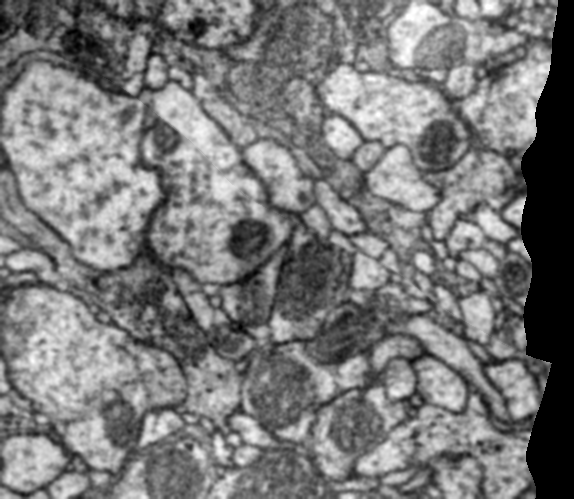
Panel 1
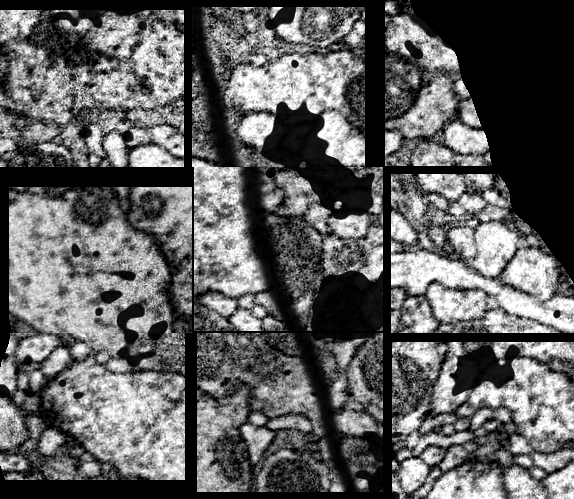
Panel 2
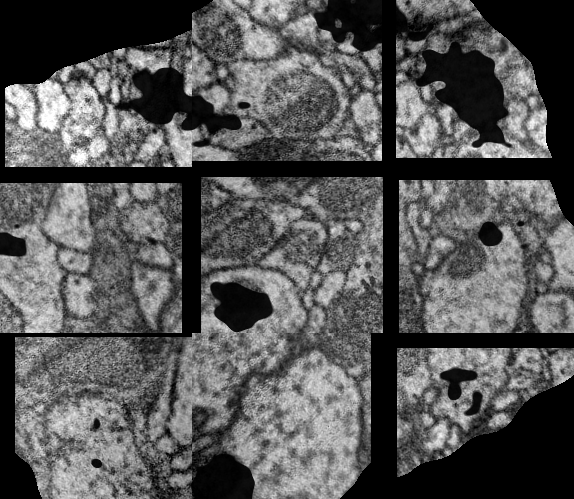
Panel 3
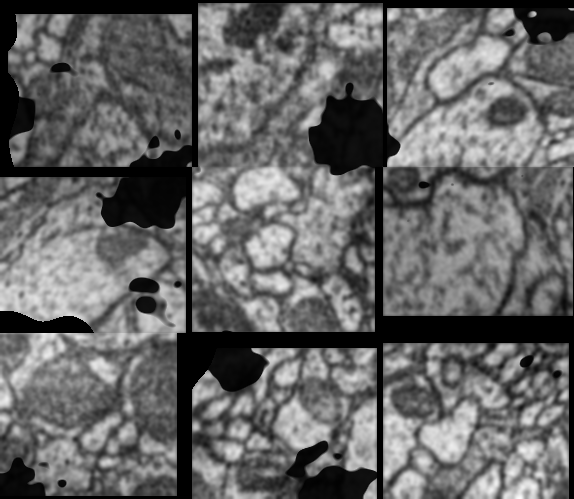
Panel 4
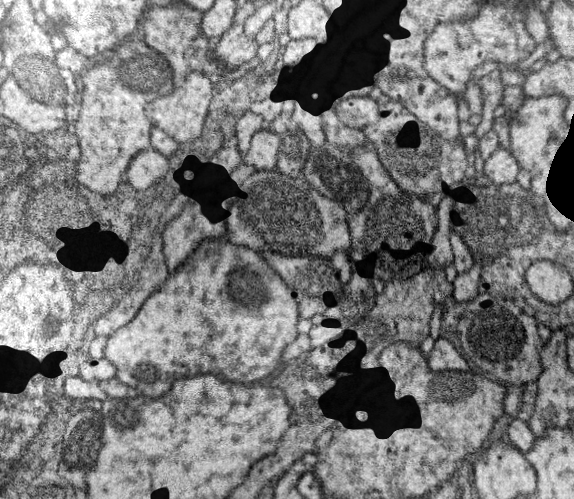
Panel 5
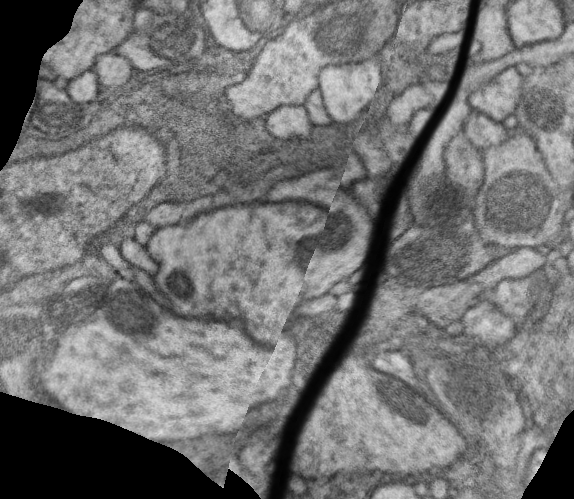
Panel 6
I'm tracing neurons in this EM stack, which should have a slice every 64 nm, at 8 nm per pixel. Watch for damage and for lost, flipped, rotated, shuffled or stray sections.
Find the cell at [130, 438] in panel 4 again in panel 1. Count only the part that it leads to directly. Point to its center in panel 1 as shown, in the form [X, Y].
[244, 456]

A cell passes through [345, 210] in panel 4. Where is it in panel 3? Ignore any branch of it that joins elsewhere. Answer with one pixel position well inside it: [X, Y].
[213, 22]

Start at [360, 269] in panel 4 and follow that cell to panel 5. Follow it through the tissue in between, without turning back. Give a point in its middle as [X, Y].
[472, 94]

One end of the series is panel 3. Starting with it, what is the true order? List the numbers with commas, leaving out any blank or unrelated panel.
3, 6, 2, 5, 1, 4

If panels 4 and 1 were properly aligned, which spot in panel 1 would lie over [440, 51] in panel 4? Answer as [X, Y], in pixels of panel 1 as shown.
[293, 145]

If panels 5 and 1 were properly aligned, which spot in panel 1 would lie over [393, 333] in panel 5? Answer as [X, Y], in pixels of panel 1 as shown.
[192, 373]

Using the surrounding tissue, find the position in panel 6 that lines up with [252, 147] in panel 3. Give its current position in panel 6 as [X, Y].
[454, 192]

